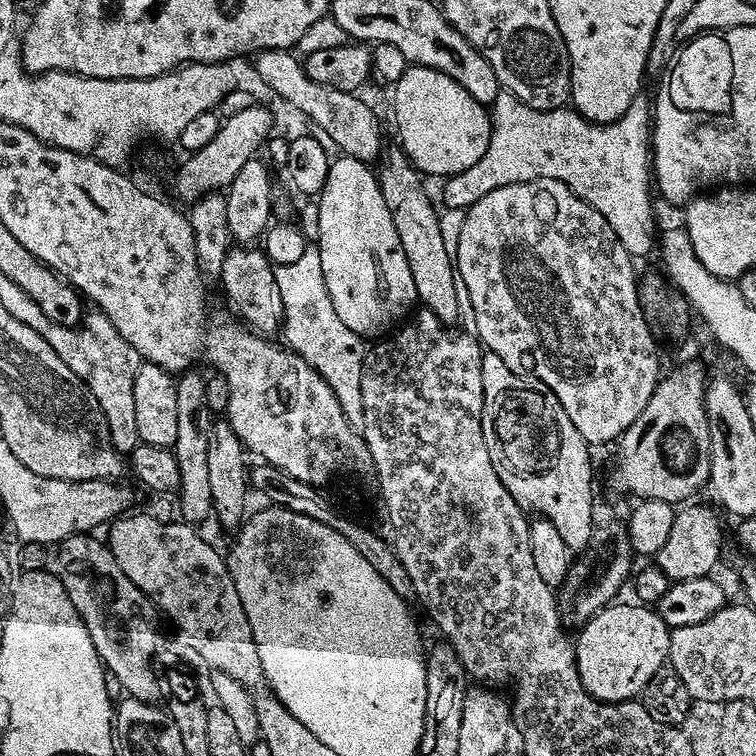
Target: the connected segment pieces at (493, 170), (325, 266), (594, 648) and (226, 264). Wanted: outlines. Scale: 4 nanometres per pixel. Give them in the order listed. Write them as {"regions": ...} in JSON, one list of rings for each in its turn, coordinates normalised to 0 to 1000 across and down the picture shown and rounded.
{"regions":[[[[661,120],[656,126],[656,134],[648,140],[651,155],[651,176],[648,177],[648,193],[643,193],[643,204],[622,220],[622,225],[611,225],[606,230],[591,234],[586,239],[587,250],[582,259],[593,275],[608,275],[618,278],[632,262],[643,262],[648,251],[659,246],[675,246],[685,241],[701,241],[717,235],[733,235],[762,257],[775,269],[786,272],[802,294],[817,310],[817,317],[837,341],[847,341],[865,328],[865,312],[862,306],[868,302],[868,291],[862,287],[862,257],[857,251],[861,247],[860,234],[860,173],[865,157],[864,144],[856,126],[848,124],[833,135],[828,151],[806,164],[784,164],[775,155],[755,142],[731,143],[728,148],[718,148],[706,140],[696,140],[680,124]]],[[[454,204],[435,216],[429,250],[421,257],[421,332],[426,341],[426,368],[447,421],[478,447],[503,447],[517,440],[546,411],[545,402],[552,401],[552,394],[542,351],[537,348],[537,336],[532,336],[526,304],[521,304],[521,288],[511,272],[511,262],[505,262],[499,229],[487,222],[491,221],[483,213]]],[[[812,796],[769,829],[766,844],[762,844],[762,882],[766,886],[767,901],[772,910],[799,930],[820,930],[828,926],[843,925],[854,906],[877,885],[876,878],[882,877],[888,832],[876,823],[866,806],[844,796],[820,799]]],[[[339,325],[303,327],[294,347],[290,362],[296,378],[299,394],[321,427],[345,443],[361,443],[368,439],[376,425],[376,406],[365,386],[365,357],[352,335]]]]}

